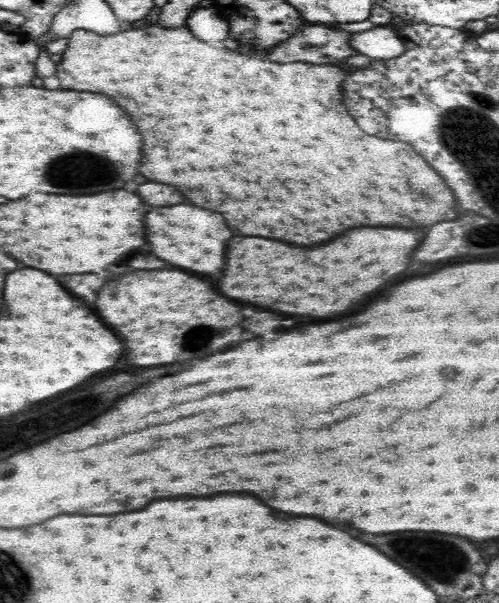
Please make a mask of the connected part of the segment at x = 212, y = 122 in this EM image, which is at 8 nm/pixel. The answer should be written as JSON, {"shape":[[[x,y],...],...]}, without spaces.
{"shape":[[[158,22],[144,28],[130,28],[107,35],[99,35],[86,29],[75,29],[67,39],[67,48],[62,53],[62,60],[56,64],[55,75],[57,79],[60,79],[61,87],[103,93],[103,95],[113,97],[113,101],[131,115],[133,123],[137,125],[137,129],[145,141],[139,173],[151,181],[175,185],[187,197],[187,201],[191,201],[203,209],[221,213],[235,235],[255,235],[255,237],[267,237],[267,239],[279,239],[285,243],[295,243],[301,247],[313,247],[313,245],[319,245],[319,243],[325,243],[325,241],[331,241],[331,239],[343,235],[347,229],[361,227],[361,225],[415,229],[415,227],[429,227],[429,225],[435,225],[439,221],[451,221],[451,219],[459,217],[459,213],[455,213],[455,205],[457,205],[455,193],[451,189],[447,189],[443,177],[435,169],[431,169],[425,158],[419,155],[411,145],[405,142],[401,142],[401,145],[391,145],[391,141],[373,139],[371,135],[367,135],[359,129],[359,125],[351,119],[351,115],[343,107],[343,88],[341,85],[345,83],[346,74],[339,67],[323,67],[323,65],[315,67],[311,63],[293,63],[293,67],[291,67],[291,63],[271,63],[271,61],[263,61],[263,59],[255,59],[255,57],[243,57],[235,51],[213,49],[211,45],[197,41],[185,25],[175,27],[175,29],[165,29]]]}

